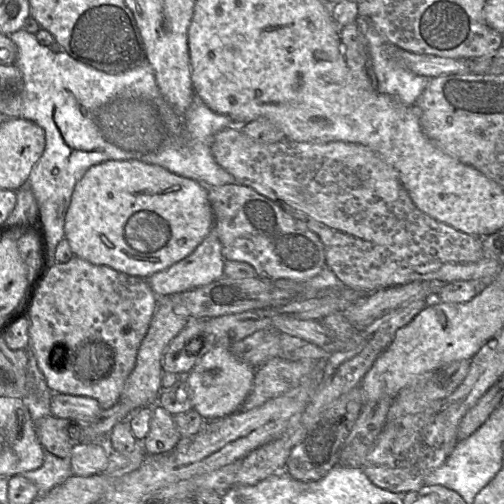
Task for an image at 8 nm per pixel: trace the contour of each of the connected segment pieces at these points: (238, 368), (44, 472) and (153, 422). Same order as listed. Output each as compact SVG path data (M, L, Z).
M216 345L203 355L184 376L190 390L191 409L205 420L213 420L237 412L250 393L255 369L248 363L238 359L228 347Z
M43 448L43 464L40 468L22 474L33 482L37 489L37 497L45 496L56 486L73 476L69 459L59 458Z
M157 402L151 408L149 431L141 445L146 455L164 454L170 452L180 439L180 435L169 414Z

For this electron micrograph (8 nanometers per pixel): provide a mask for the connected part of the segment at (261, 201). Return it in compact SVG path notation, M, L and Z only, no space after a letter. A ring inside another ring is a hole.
M237 183L208 187L208 198L214 215L212 228L220 240L225 260L246 262L255 269L257 276L272 281L287 279L305 282L324 268L324 247L317 235L302 221L293 218L279 204L258 193L254 188Z

